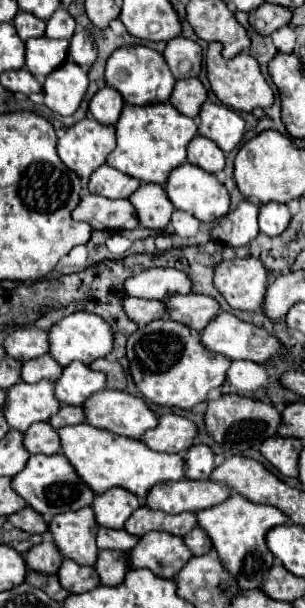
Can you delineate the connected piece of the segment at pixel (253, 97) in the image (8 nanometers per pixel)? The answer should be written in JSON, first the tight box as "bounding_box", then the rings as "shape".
{"bounding_box":[206,42,274,112],"shape":[[[212,42],[206,52],[206,70],[208,70],[210,88],[218,96],[218,100],[224,106],[240,110],[240,112],[252,112],[254,108],[268,108],[268,104],[274,102],[274,94],[272,94],[272,88],[268,86],[266,78],[262,76],[258,62],[246,52],[240,52],[234,58],[226,60],[226,58],[222,58],[220,50],[222,50],[220,42]]]}

